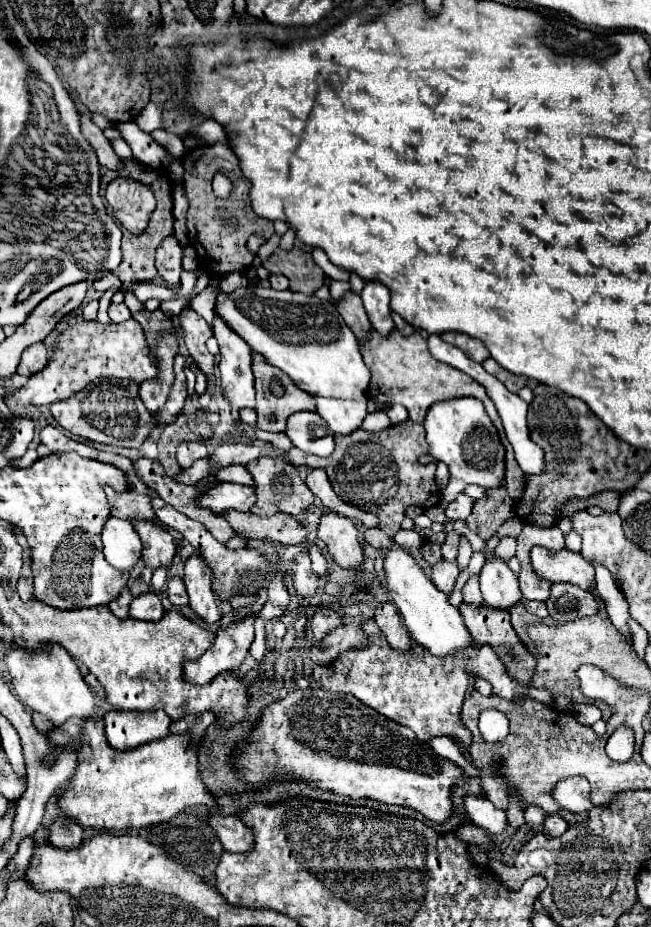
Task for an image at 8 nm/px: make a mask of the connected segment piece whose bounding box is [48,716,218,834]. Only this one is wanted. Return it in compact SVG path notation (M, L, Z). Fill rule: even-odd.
M90 716L90 720L68 720L62 728L48 734L54 746L66 746L78 750L78 768L70 780L70 792L58 800L58 808L66 818L78 820L78 824L106 832L126 832L130 828L142 828L158 822L166 822L172 816L186 812L192 806L216 808L214 792L198 776L198 748L190 736L168 734L162 740L152 740L134 748L134 752L114 752L106 744L102 718Z

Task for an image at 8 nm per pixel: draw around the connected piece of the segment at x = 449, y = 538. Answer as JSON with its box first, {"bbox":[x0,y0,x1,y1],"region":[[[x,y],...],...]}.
{"bbox":[441,531,460,561],"region":[[[455,531],[446,533],[444,544],[441,546],[443,558],[447,561],[455,561],[458,555],[460,536]]]}

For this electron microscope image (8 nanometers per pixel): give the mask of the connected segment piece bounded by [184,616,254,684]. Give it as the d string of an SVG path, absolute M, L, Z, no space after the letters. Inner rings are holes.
M246 618L238 624L222 628L216 634L214 646L204 652L198 660L184 662L184 676L190 684L208 684L220 672L236 670L250 644L254 640L254 618Z

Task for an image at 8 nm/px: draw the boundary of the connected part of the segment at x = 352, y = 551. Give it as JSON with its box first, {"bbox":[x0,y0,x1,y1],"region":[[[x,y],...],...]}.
{"bbox":[318,512,364,570],"region":[[[328,512],[320,518],[318,538],[326,542],[328,554],[344,570],[362,570],[364,554],[358,542],[358,528],[352,520]]]}

